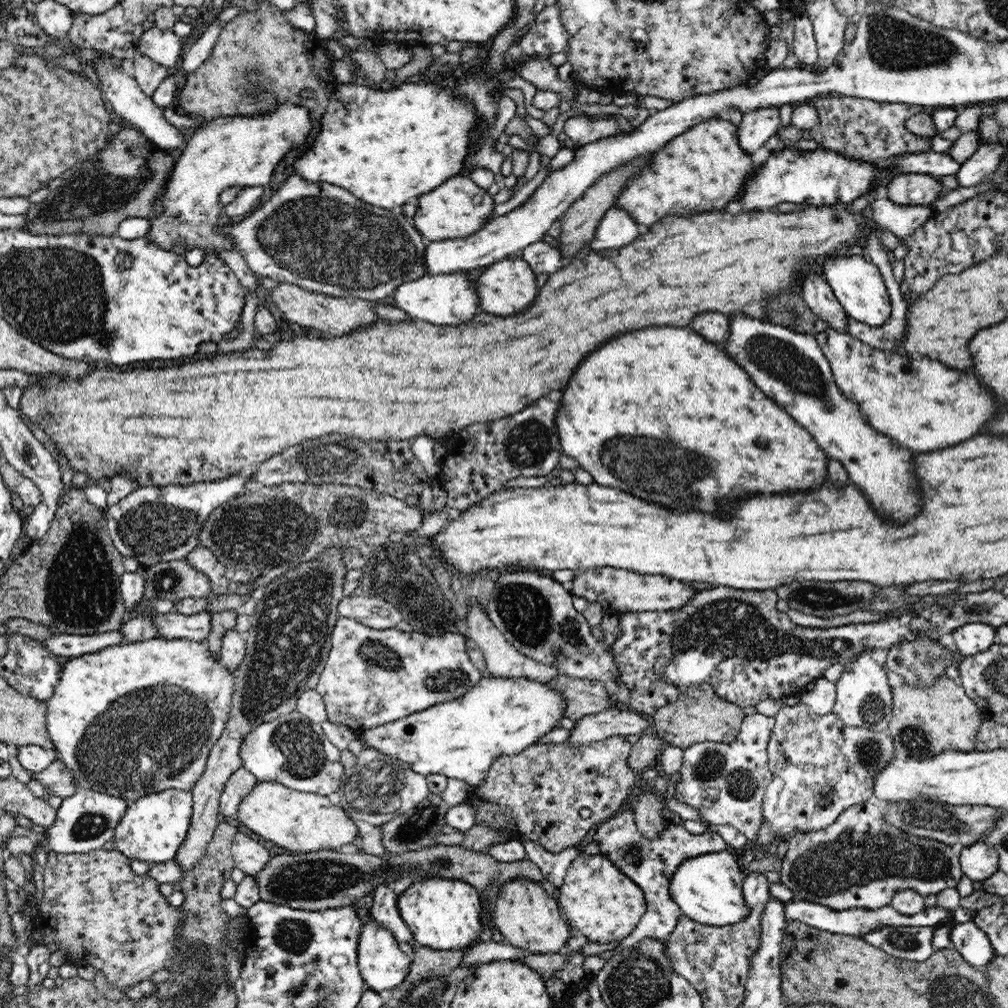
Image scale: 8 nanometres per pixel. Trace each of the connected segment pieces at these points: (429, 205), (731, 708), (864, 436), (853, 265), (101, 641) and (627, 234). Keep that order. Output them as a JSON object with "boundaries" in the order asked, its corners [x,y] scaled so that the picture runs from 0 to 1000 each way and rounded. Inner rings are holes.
{"boundaries":[[[[463,173],[448,175],[427,190],[417,192],[415,206],[409,214],[409,222],[418,233],[421,241],[461,236],[471,232],[483,222],[490,199],[484,189],[471,183]]],[[[679,672],[674,678],[674,690],[671,695],[652,702],[643,710],[643,714],[645,711],[650,731],[659,734],[662,739],[681,743],[692,736],[729,736],[739,709],[734,701],[712,691],[704,678]]],[[[726,312],[724,313],[724,327],[722,337],[712,341],[714,346],[736,367],[742,370],[744,378],[766,396],[774,405],[782,408],[782,411],[803,428],[808,437],[814,442],[820,452],[832,456],[840,466],[841,474],[857,486],[863,500],[877,508],[881,514],[899,518],[907,514],[907,510],[913,508],[913,488],[909,484],[909,471],[905,467],[905,452],[909,448],[903,447],[885,439],[879,432],[875,432],[855,414],[849,400],[845,400],[839,392],[833,390],[829,378],[825,373],[825,367],[819,353],[817,353],[812,338],[808,332],[792,331],[782,327],[782,324],[766,321],[762,317],[752,317],[740,312]]],[[[856,253],[823,254],[813,258],[813,272],[824,285],[833,303],[837,305],[840,313],[844,313],[851,319],[856,319],[861,326],[868,326],[880,319],[884,312],[884,297],[882,296],[874,270]]],[[[109,626],[94,630],[56,630],[43,636],[43,639],[64,656],[101,645],[106,641],[119,640],[119,637],[121,637],[121,628]]],[[[609,204],[597,214],[584,243],[588,249],[599,250],[602,247],[615,247],[630,240],[631,236],[634,236],[633,222],[621,209]]]]}

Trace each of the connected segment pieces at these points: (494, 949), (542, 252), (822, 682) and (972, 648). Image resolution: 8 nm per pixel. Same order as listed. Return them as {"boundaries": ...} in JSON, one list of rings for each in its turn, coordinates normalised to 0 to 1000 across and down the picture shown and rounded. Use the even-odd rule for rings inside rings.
{"boundaries":[[[[482,933],[474,936],[465,942],[465,945],[458,951],[457,958],[468,958],[488,954],[488,952],[506,951],[518,953],[528,947],[525,942],[512,940],[503,934]]],[[[539,239],[522,244],[518,248],[518,257],[532,272],[546,273],[560,265],[559,256],[553,246]]],[[[818,672],[810,673],[801,680],[801,683],[794,688],[796,697],[803,702],[807,708],[817,710],[826,707],[829,697],[829,680]]],[[[961,617],[947,623],[945,632],[954,650],[970,649],[986,639],[988,624],[975,617]]]]}

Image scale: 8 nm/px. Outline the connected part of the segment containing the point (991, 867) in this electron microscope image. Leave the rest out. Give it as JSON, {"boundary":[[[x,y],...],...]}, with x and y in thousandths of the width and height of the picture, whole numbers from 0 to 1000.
{"boundary":[[[972,833],[961,839],[951,839],[948,843],[952,861],[962,873],[976,874],[991,862],[989,843],[978,834]]]}

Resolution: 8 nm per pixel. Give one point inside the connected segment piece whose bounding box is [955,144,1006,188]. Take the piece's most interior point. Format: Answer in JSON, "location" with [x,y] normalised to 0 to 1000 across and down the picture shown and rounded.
{"location":[968,168]}

